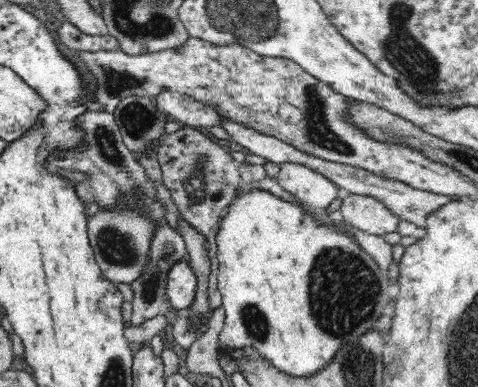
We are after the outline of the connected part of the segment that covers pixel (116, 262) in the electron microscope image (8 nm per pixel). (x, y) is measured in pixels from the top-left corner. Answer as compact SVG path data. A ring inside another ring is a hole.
M139 187L122 193L109 207L100 209L89 218L88 237L100 271L111 282L131 284L143 274L151 254L152 234L159 230L159 223L145 207L145 193Z

